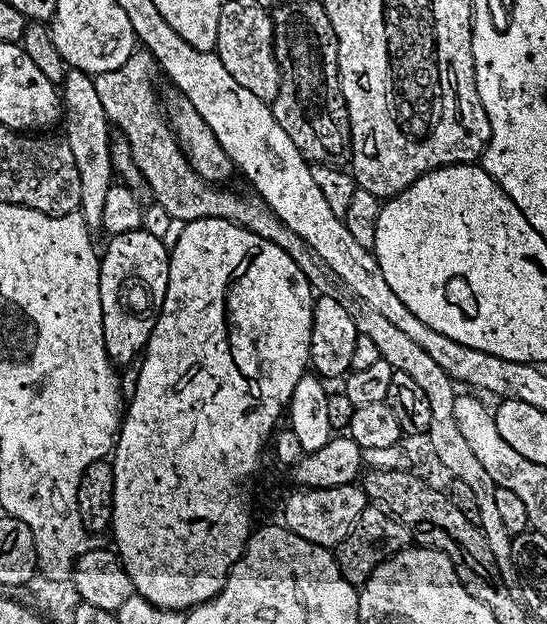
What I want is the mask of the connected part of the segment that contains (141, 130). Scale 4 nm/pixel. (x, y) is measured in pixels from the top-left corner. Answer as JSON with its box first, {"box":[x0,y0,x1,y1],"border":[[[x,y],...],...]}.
{"box":[94,48,519,590],"border":[[[139,48],[116,71],[104,71],[94,77],[96,95],[100,95],[100,103],[104,107],[106,117],[111,126],[120,132],[121,140],[128,143],[132,159],[140,171],[145,188],[150,188],[152,196],[158,200],[158,205],[170,217],[175,217],[178,223],[195,221],[196,219],[224,219],[234,225],[244,227],[280,247],[304,271],[304,279],[308,279],[311,289],[318,297],[336,299],[352,315],[352,323],[356,323],[358,335],[372,339],[379,358],[392,366],[395,373],[409,375],[416,382],[416,387],[424,391],[428,399],[428,408],[432,411],[432,423],[428,440],[434,457],[450,472],[449,476],[456,480],[464,480],[470,490],[476,495],[476,506],[480,511],[480,528],[488,541],[489,550],[499,568],[501,584],[510,590],[519,588],[518,574],[514,571],[512,559],[512,534],[504,527],[504,522],[496,512],[496,486],[488,471],[480,464],[480,459],[468,447],[460,427],[456,424],[456,415],[452,415],[452,407],[456,396],[456,382],[444,369],[428,355],[422,347],[408,339],[403,331],[384,319],[375,308],[362,301],[348,289],[332,270],[325,265],[323,259],[312,251],[312,247],[300,239],[295,231],[290,230],[269,206],[258,196],[245,197],[242,193],[233,193],[230,187],[219,187],[217,184],[205,181],[188,163],[182,154],[182,149],[174,137],[174,133],[166,124],[160,112],[160,93],[154,90],[154,73],[156,66],[154,57],[148,50]]]}

